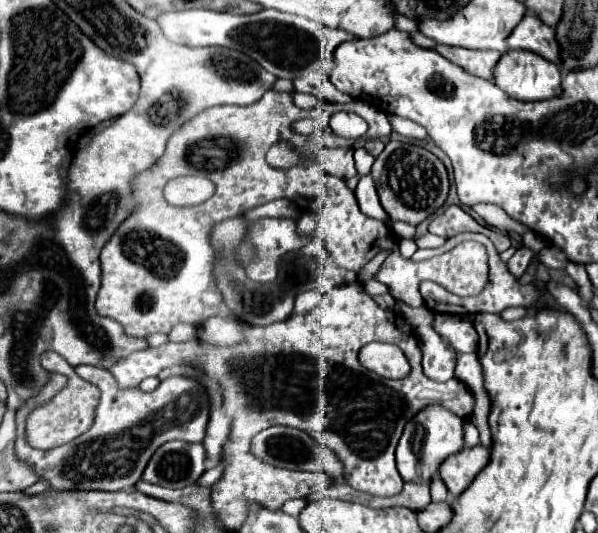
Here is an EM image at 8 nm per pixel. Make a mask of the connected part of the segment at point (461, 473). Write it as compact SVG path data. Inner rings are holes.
M447 458L443 460L439 474L443 482L447 484L449 492L453 496L459 496L471 482L473 478L481 472L489 458Z

